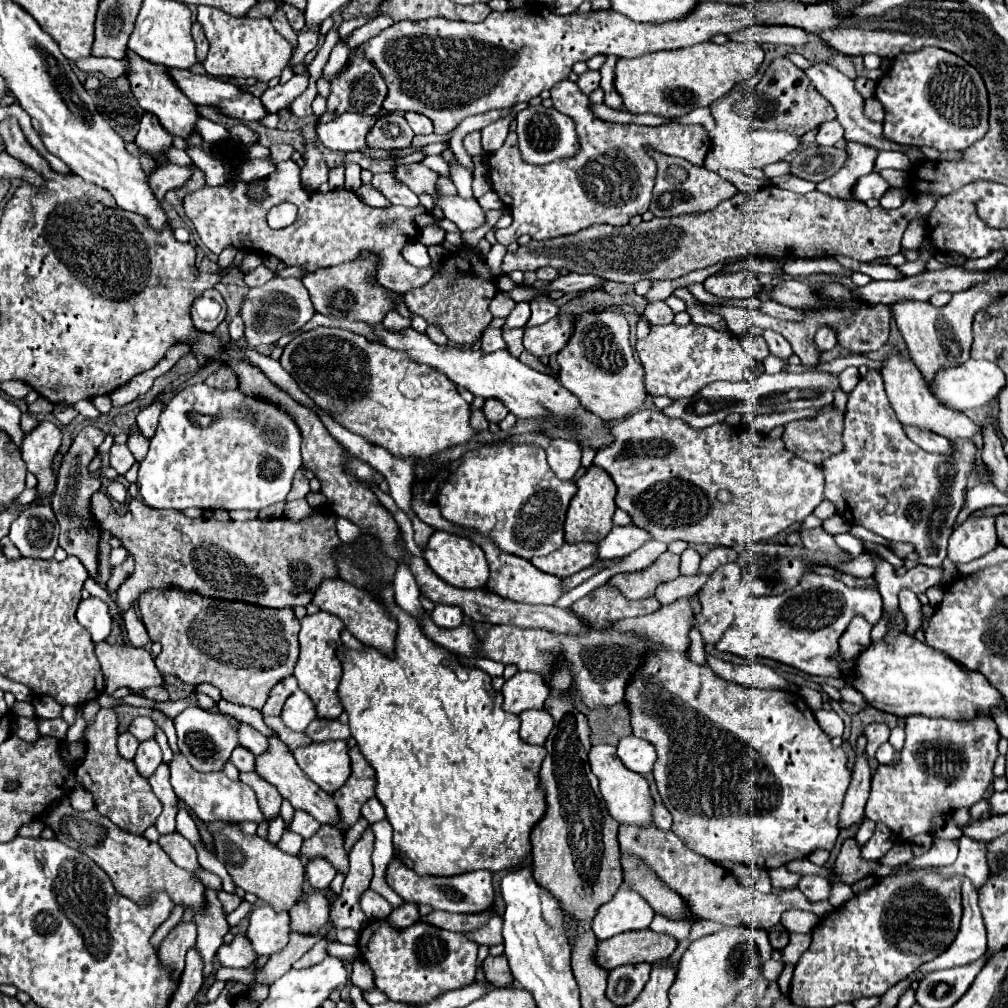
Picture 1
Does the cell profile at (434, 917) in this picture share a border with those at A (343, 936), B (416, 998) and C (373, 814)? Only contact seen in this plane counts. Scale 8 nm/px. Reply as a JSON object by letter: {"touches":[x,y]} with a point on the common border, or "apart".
{"A":"apart","B":{"touches":[440,927]},"C":"apart"}

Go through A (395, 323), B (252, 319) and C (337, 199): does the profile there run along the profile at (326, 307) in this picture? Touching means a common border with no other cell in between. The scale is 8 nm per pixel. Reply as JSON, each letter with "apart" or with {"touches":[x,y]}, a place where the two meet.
{"A":{"touches":[387,313]},"B":{"touches":[308,294]},"C":{"touches":[350,261]}}

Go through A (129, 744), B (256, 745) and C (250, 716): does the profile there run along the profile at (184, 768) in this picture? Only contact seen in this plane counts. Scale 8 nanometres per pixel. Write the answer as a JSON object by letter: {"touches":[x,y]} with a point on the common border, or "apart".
{"A":"apart","B":"apart","C":"apart"}

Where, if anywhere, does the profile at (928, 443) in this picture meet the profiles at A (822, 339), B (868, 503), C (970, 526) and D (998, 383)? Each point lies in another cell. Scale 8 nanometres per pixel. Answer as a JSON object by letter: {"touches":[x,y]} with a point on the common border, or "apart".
{"A":"apart","B":{"touches":[922,447]},"C":"apart","D":"apart"}

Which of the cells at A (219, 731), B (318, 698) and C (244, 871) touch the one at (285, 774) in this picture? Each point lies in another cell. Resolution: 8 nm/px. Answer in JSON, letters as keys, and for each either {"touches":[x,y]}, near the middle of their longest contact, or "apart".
{"A":"apart","B":"apart","C":"apart"}

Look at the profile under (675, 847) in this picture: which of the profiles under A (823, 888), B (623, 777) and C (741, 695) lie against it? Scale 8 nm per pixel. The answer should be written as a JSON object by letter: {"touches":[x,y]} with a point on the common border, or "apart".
{"A":{"touches":[807,897]},"B":{"touches":[635,824]},"C":{"touches":[691,849]}}

